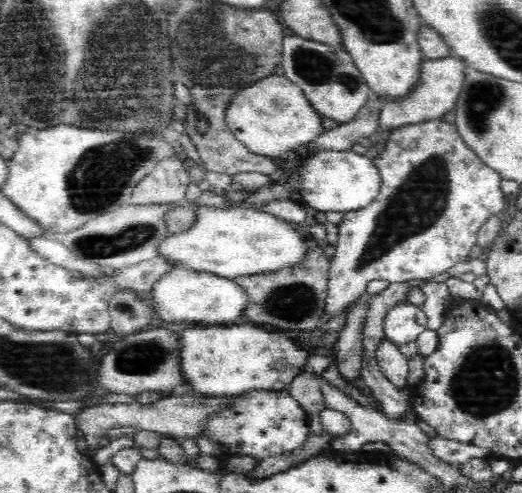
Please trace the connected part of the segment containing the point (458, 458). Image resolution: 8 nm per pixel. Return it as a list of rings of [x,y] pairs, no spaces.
[[[440,436],[429,439],[430,448],[434,450],[434,454],[442,461],[450,462],[453,466],[467,462],[472,458],[486,459],[491,453],[488,448],[476,447],[467,443],[460,443],[454,440],[448,440]]]

